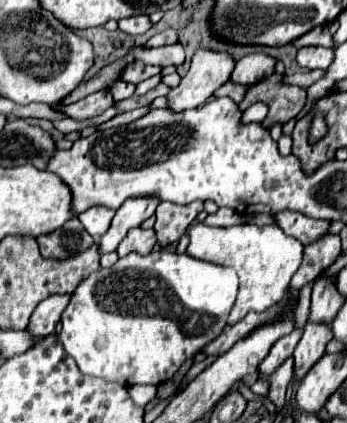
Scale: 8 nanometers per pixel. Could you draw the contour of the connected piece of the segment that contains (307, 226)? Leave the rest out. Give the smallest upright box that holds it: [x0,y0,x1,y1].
[276,212,330,244]

